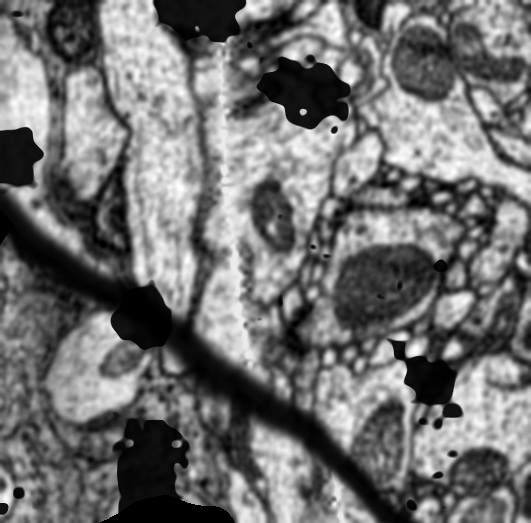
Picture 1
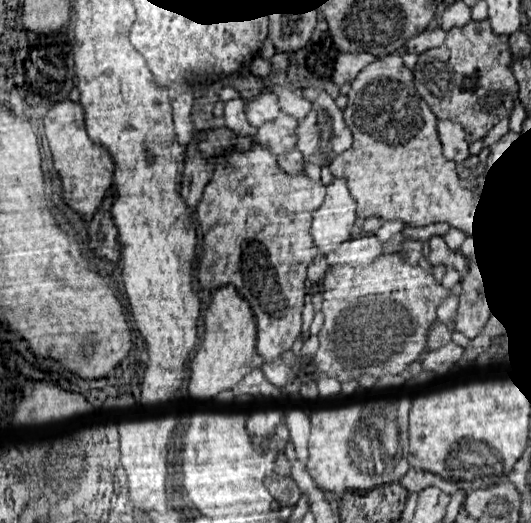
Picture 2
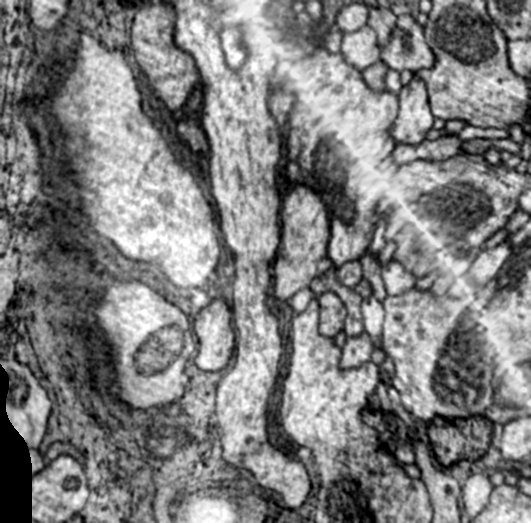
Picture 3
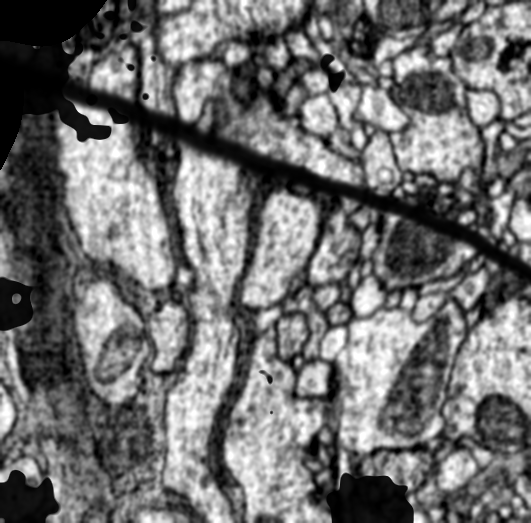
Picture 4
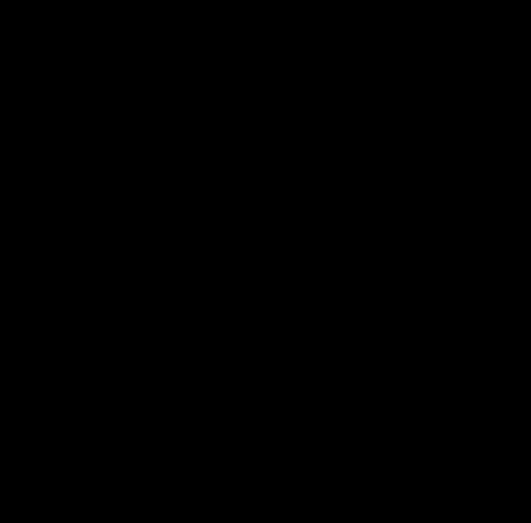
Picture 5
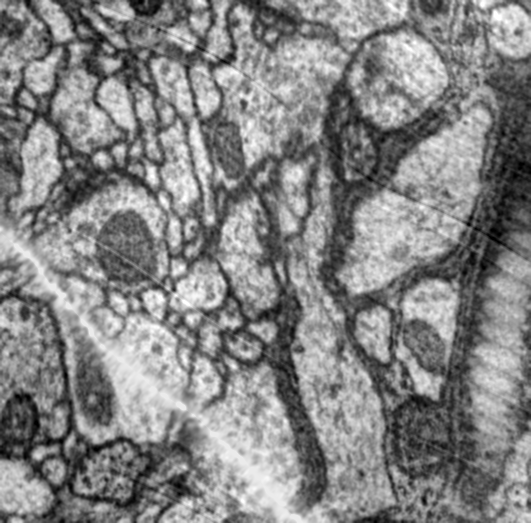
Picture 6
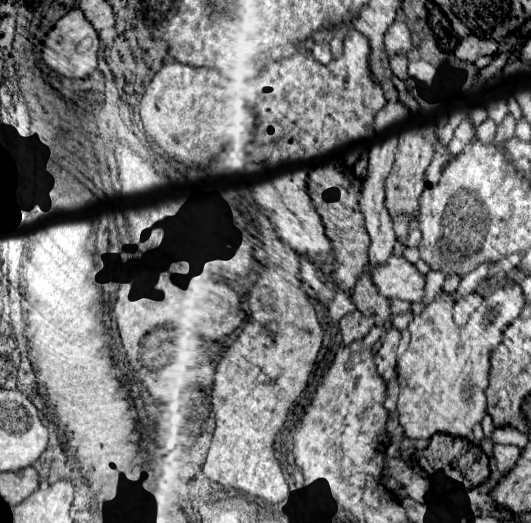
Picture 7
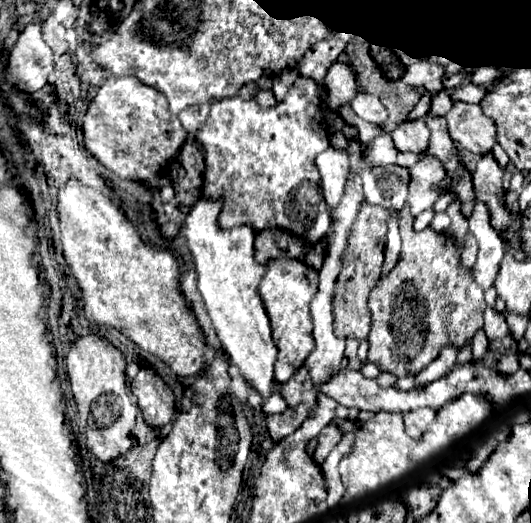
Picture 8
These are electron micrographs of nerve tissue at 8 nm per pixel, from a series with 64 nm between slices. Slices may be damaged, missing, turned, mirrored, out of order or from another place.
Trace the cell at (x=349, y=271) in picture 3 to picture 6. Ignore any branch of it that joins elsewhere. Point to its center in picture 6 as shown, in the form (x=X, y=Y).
(x=194, y=319)

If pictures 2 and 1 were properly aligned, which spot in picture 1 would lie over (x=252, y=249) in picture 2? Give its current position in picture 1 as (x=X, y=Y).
(x=269, y=179)

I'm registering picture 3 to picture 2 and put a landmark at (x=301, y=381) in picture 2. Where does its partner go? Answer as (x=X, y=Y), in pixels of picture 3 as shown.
(x=370, y=282)

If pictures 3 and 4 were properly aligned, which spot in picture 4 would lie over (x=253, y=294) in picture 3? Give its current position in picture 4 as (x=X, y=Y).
(x=209, y=305)

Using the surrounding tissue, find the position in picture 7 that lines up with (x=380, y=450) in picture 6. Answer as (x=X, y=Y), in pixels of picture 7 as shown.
(x=218, y=422)

